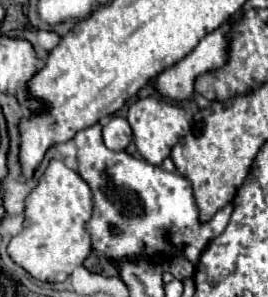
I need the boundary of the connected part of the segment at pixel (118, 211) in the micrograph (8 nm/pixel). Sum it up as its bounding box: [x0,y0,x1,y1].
[73,125,233,265]

